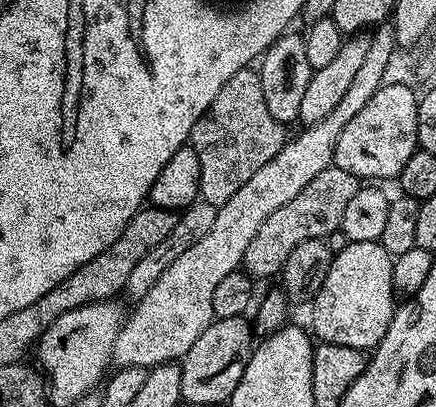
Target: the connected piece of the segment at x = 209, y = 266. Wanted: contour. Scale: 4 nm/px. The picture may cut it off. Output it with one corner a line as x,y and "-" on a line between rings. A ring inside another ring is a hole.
394,21
380,22
372,33
365,59
343,99
321,121
308,125
303,130
305,132
293,140
288,139
273,160
259,168
244,187
218,207
215,223
209,233
181,254
159,276
146,296
136,303
135,312
118,329
116,336
112,363
118,369
164,365
187,354
193,341
214,321
213,292
217,290
217,285
221,284
225,276
236,273
243,261
245,249
249,248
261,224
282,205
293,200
314,176
332,165
336,140
341,131
353,116
361,112
379,87
384,85
385,68
389,57
396,50

